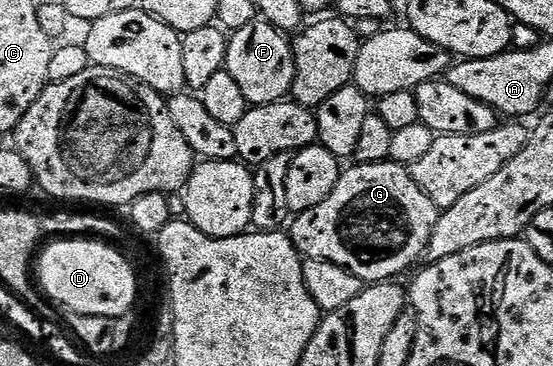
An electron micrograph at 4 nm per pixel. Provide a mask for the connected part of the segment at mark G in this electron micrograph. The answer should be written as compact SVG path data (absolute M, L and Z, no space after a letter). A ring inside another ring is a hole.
M386 161L377 164L365 164L360 162L352 165L352 170L344 169L337 180L337 188L333 188L333 192L329 192L327 199L321 203L318 208L309 208L305 212L294 215L293 221L289 226L289 237L295 249L299 251L304 259L312 258L313 260L329 260L333 264L337 264L341 268L345 268L349 272L353 272L353 276L357 276L364 284L374 284L376 282L390 282L398 279L398 274L403 274L415 261L426 255L427 245L433 236L433 230L441 213L439 207L433 204L433 200L429 200L429 196L425 196L425 192L421 192L421 188L413 180L410 169L399 165L397 162Z

